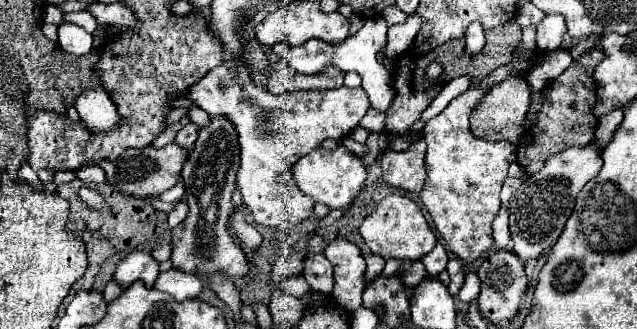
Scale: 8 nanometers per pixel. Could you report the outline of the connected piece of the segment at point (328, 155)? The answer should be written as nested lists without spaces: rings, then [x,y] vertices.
[[[338,144],[334,150],[314,150],[300,158],[294,166],[294,178],[304,194],[310,194],[314,202],[328,204],[330,208],[348,208],[352,200],[364,186],[366,168],[358,156],[354,156],[348,148]]]

